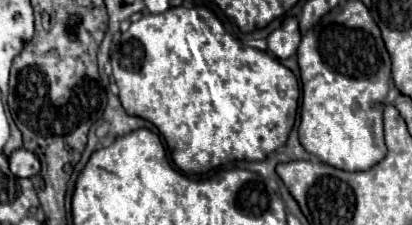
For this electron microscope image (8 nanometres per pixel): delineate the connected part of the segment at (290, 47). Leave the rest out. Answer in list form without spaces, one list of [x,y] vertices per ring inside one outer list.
[[[286,18],[282,22],[282,26],[278,30],[274,30],[270,36],[268,36],[268,50],[284,60],[284,58],[290,58],[296,54],[298,50],[298,42],[300,42],[300,32],[298,32],[298,20],[296,18]]]

